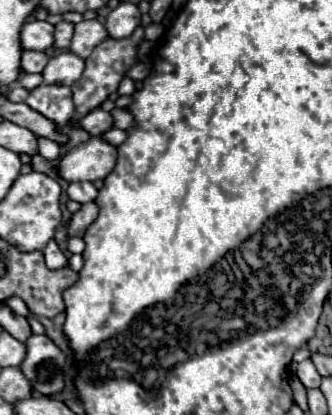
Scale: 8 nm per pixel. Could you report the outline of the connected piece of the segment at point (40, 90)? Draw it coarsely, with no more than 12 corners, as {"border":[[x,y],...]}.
{"border":[[36,86],[26,104],[60,128],[74,118],[68,86]]}

